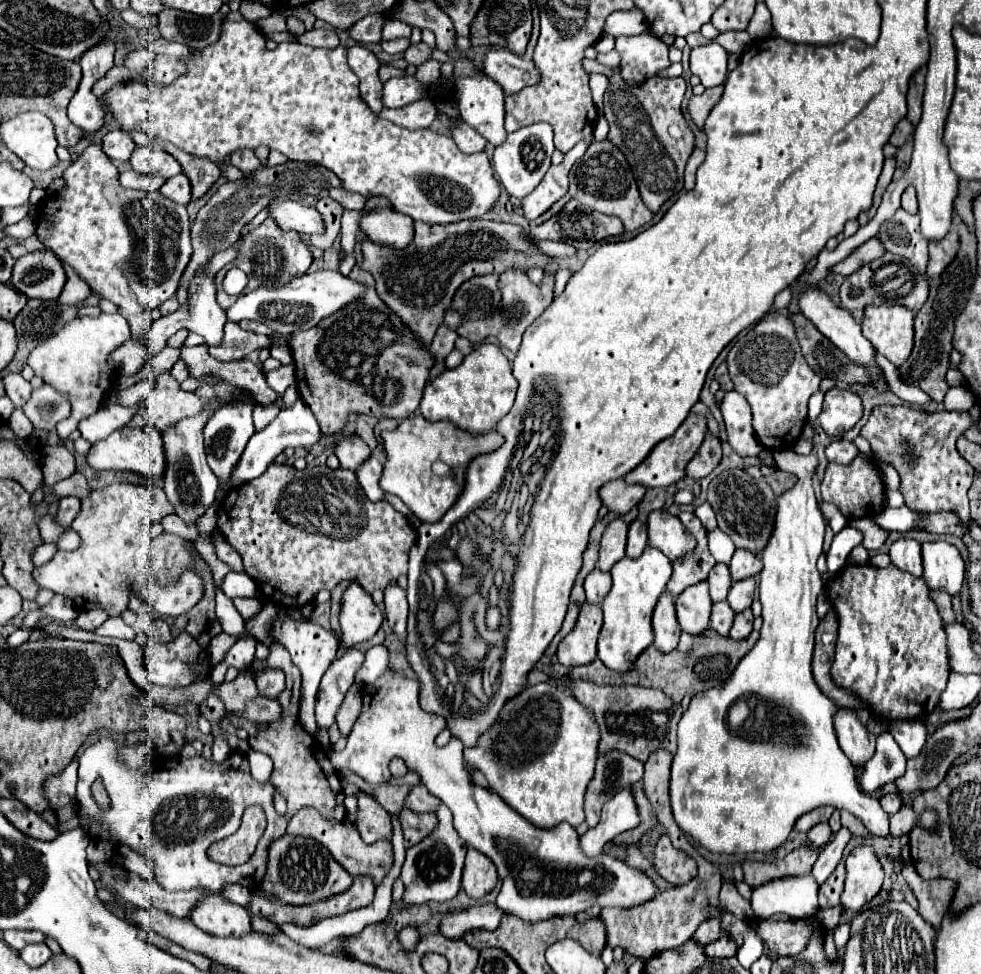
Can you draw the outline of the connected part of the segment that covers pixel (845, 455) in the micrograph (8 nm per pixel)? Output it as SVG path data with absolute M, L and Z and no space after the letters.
M833 440L827 448L825 448L825 456L829 462L837 462L837 464L847 464L851 462L851 458L855 458L855 452L859 452L855 448L853 442L845 442L845 440Z

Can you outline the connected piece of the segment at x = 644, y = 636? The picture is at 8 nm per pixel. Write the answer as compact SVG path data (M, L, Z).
M647 546L639 558L621 558L611 568L611 576L613 588L603 600L605 624L599 634L597 652L607 668L627 672L635 658L653 642L651 614L671 578L671 560L661 550Z

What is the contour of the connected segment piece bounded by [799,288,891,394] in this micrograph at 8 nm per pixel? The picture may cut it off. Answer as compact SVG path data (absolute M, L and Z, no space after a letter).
M809 288L807 292L803 292L803 294L799 296L799 306L801 306L801 312L817 326L817 330L819 330L823 336L827 336L843 354L847 354L849 360L853 360L857 366L863 366L863 368L869 372L871 384L873 384L873 388L875 388L877 392L881 392L881 394L891 392L891 388L889 388L889 384L887 384L887 380L885 380L885 374L883 374L881 366L875 362L875 348L871 346L871 342L869 342L867 338L863 338L861 326L853 320L853 316L851 316L845 308L835 306L835 304L831 302L831 298L829 298L825 292L815 290L815 288Z

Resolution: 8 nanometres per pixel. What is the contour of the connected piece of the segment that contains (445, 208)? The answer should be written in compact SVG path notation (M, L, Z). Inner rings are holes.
M229 12L221 24L221 36L217 42L201 48L201 50L191 50L191 56L183 58L187 72L181 74L175 82L161 86L161 84L151 84L151 82L135 82L135 80L127 80L127 82L119 82L117 86L113 86L103 98L105 98L105 106L107 110L115 116L117 124L125 130L137 130L147 134L149 138L159 138L159 140L167 140L175 146L179 146L181 150L199 156L199 158L209 158L215 164L225 164L229 162L229 156L237 150L255 150L257 146L267 146L271 150L277 150L281 154L285 154L289 160L297 160L297 162L311 162L311 164L319 164L319 166L327 166L329 170L333 170L341 182L343 188L351 190L351 192L359 192L365 198L369 196L385 196L397 212L407 214L415 220L423 220L427 224L451 224L451 222L461 222L461 220L473 220L473 218L481 218L485 212L493 210L495 204L499 202L501 196L501 186L497 182L497 178L493 176L489 158L485 152L479 154L463 154L457 144L453 142L451 136L447 134L437 134L429 128L423 130L407 130L401 128L389 120L379 118L377 114L373 114L369 110L369 106L361 100L359 96L359 80L357 76L351 72L349 64L347 64L347 50L343 46L337 48L313 48L313 46L305 46L299 42L281 42L277 44L275 50L267 50L263 34L257 30L255 24L247 22L239 12Z

